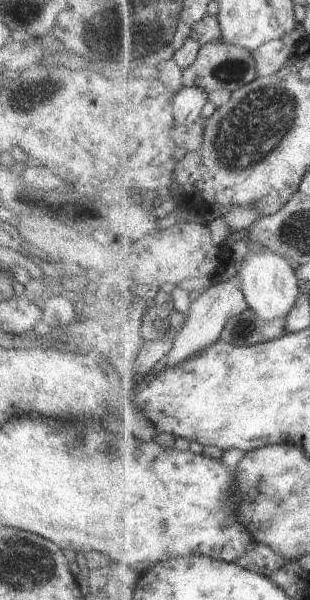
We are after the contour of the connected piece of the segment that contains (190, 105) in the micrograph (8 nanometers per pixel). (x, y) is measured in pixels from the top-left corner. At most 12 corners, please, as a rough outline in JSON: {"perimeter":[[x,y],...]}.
{"perimeter":[[183,87],[175,98],[178,125],[202,121],[210,93]]}

